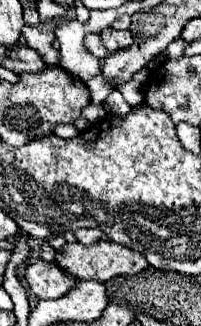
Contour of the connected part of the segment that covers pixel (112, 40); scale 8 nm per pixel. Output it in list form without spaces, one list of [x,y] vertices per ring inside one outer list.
[[[107,27],[107,29],[99,31],[99,35],[101,35],[101,41],[103,41],[103,45],[105,45],[105,49],[107,49],[109,53],[131,45],[131,39],[133,39],[131,31],[117,31],[117,29],[113,29],[113,27]]]

